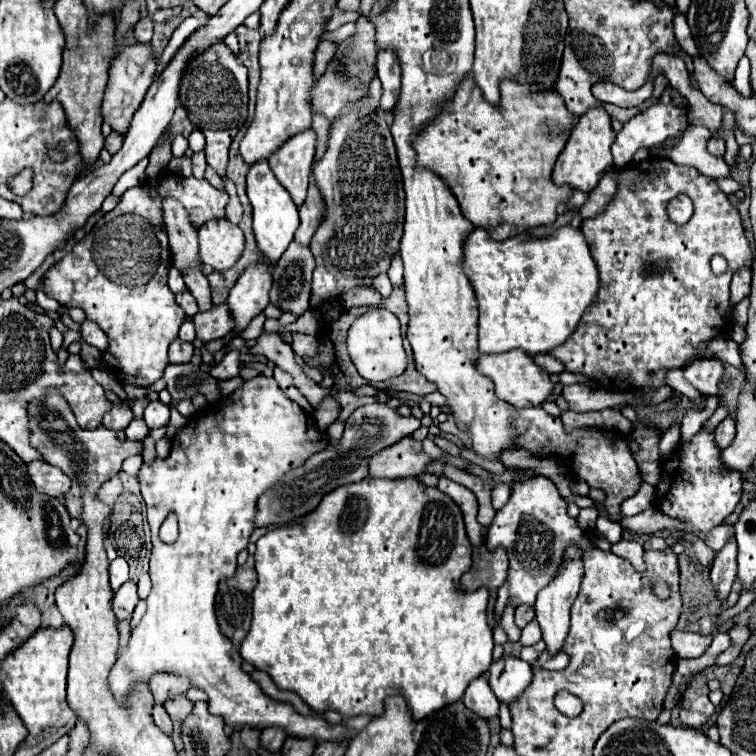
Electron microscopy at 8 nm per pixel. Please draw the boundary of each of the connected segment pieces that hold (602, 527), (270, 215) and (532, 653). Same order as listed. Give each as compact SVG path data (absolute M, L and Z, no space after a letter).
M604 516L598 518L596 530L598 530L610 544L616 544L616 542L622 540L622 528L620 528L620 524L616 524L616 522L612 522L612 520L606 520Z
M266 160L258 162L250 168L248 180L246 180L246 194L252 204L254 234L256 234L258 248L260 248L262 256L266 258L266 262L270 266L274 266L280 260L282 252L288 248L288 244L294 240L294 232L298 230L298 208L292 202L292 198L288 196L288 192L284 192L284 186L276 180L276 176L272 174Z
M540 640L538 644L534 644L534 646L526 646L526 648L522 648L522 652L520 652L520 658L524 660L524 662L528 662L528 664L532 664L534 660L538 660L538 656L544 652L544 642Z

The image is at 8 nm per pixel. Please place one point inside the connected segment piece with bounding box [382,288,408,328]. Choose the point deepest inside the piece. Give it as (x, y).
(395, 302)

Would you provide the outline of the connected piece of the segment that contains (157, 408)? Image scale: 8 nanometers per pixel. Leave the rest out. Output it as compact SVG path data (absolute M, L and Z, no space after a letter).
M150 402L144 410L144 422L150 430L156 430L156 428L162 428L166 426L170 420L170 410L166 404L162 402Z

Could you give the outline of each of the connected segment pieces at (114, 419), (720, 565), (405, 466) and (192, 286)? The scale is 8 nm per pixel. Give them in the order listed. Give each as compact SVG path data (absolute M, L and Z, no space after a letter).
M112 406L112 410L104 416L104 426L112 432L120 432L120 430L126 430L128 424L132 422L132 410L126 408L126 406Z
M730 538L730 542L718 552L710 568L710 580L720 602L728 598L734 578L736 578L736 540Z
M404 438L380 452L368 462L368 474L372 478L408 478L420 476L430 458L422 452L422 444Z
M198 270L198 272L188 272L184 276L184 282L186 282L186 288L190 290L190 294L196 298L200 310L210 310L212 308L212 300L210 300L210 286L208 286L208 280L206 276Z

